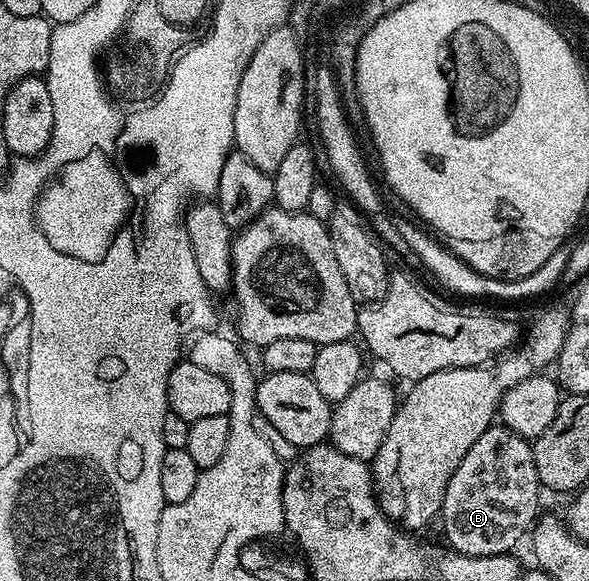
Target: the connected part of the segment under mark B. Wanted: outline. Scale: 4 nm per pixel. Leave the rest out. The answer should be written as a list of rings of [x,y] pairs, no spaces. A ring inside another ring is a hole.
[[[494,424],[471,444],[467,456],[455,468],[455,476],[447,484],[447,492],[443,496],[439,522],[445,525],[444,541],[460,554],[467,556],[495,556],[510,553],[513,545],[521,537],[530,533],[535,519],[538,517],[537,490],[539,483],[535,472],[533,447],[530,439],[519,436],[504,424]]]

